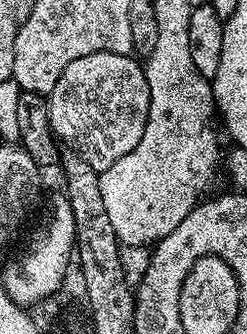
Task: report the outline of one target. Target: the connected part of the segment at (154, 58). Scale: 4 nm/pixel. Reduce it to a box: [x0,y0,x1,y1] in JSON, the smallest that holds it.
[99,23,218,247]

